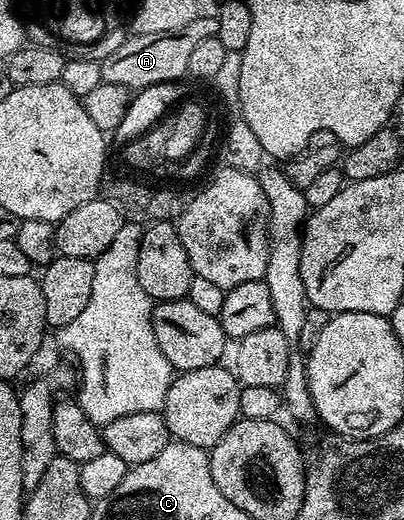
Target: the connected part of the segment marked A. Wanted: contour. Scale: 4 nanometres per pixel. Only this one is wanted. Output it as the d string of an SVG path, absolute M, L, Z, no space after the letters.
M200 18L191 20L191 24L183 24L183 28L175 28L175 32L155 32L154 34L130 33L106 58L100 59L102 82L123 84L134 92L141 91L149 85L175 82L184 79L197 49L204 42L213 42L219 32L219 20Z

